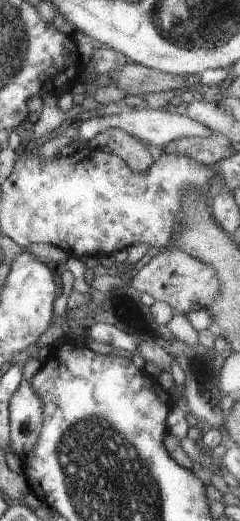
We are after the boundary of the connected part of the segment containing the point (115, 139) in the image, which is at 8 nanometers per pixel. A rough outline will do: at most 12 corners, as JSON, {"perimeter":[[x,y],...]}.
{"perimeter":[[117,127],[87,141],[109,146],[135,174],[147,172],[156,156],[145,143]]}

